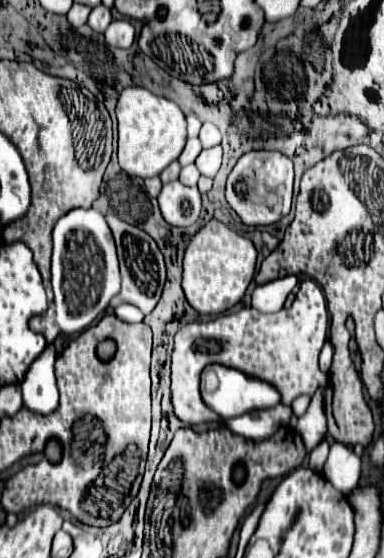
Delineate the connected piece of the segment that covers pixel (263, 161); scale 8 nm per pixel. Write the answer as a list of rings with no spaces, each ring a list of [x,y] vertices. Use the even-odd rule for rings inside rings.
[[[268,150],[246,152],[228,174],[226,200],[246,226],[268,226],[278,222],[290,212],[292,180],[294,180],[294,170],[292,170],[292,160],[288,156]]]

